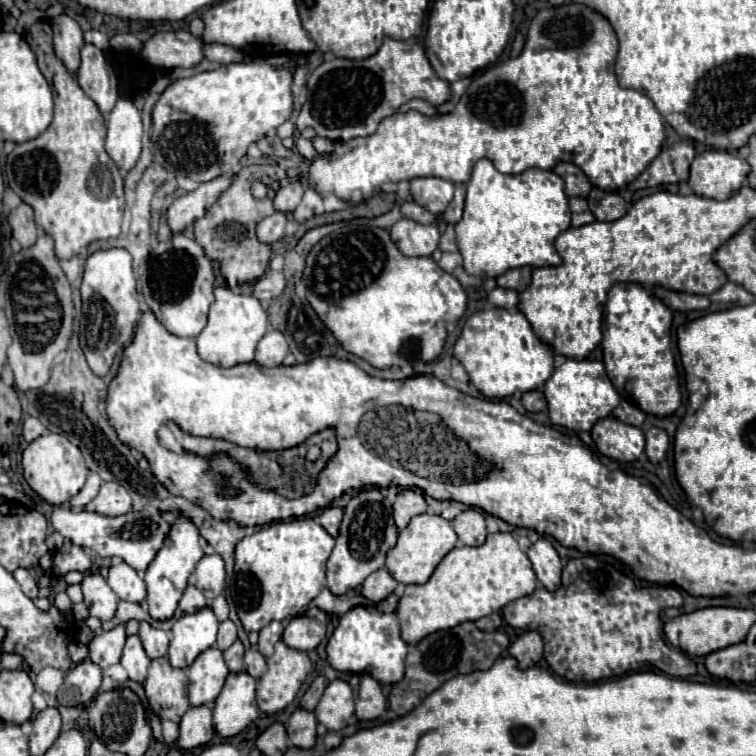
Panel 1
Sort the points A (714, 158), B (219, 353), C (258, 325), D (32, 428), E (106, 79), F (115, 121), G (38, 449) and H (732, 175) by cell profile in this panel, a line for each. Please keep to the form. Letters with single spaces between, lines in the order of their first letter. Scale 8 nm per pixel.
A H
B C
D
E
F
G

